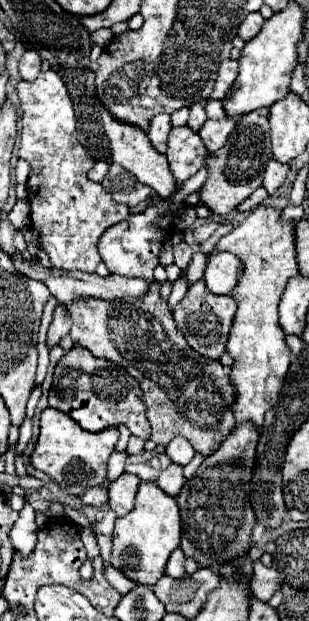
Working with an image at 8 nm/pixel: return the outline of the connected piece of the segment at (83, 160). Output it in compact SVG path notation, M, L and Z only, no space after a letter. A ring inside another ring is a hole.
M55 71L39 73L35 81L21 81L17 85L19 105L21 105L21 149L19 157L29 161L31 175L27 179L27 193L31 205L31 231L37 245L49 255L53 267L65 271L87 271L95 273L95 267L101 263L97 253L97 241L103 231L129 215L129 207L123 203L113 201L113 197L103 189L101 183L93 183L87 179L87 171L93 167L93 159L77 141L77 127L75 127L75 113L70 94L67 93L65 83Z

